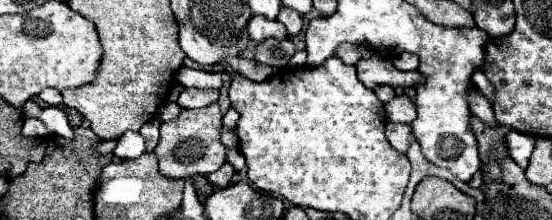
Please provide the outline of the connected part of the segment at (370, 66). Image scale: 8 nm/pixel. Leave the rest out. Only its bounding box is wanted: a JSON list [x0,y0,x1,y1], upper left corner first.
[356,56,424,88]

